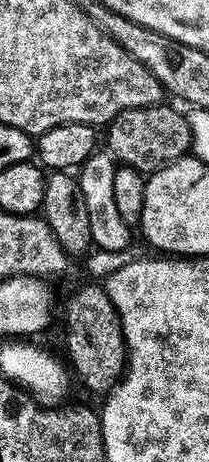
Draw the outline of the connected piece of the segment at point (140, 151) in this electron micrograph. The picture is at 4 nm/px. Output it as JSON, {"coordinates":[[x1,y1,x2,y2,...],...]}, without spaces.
{"coordinates":[[168,104,124,110,116,114,108,126,110,146,108,149,112,157,118,163,132,166,134,170,152,171,154,168,165,166,168,162,174,162,176,158,186,157,191,150,186,115,172,110]]}

